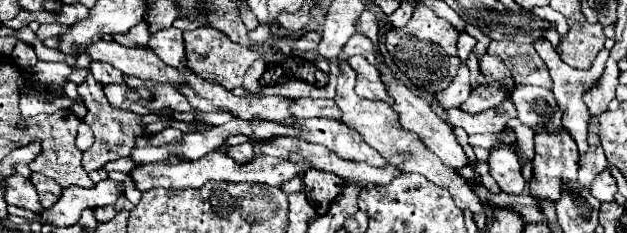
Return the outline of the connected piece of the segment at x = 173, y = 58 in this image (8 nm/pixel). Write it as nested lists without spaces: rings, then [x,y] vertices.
[[[169,27],[163,31],[157,31],[151,35],[147,47],[159,55],[159,59],[175,69],[185,69],[185,43],[183,43],[183,31],[177,27]]]

